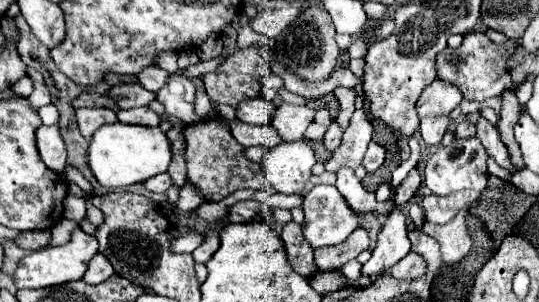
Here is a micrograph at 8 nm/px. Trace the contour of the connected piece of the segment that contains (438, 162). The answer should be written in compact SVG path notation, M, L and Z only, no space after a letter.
M478 137L454 139L448 147L438 147L436 153L428 159L426 169L424 169L424 183L436 195L448 195L448 193L462 191L462 189L484 191L486 179L488 179L486 159L488 159L488 153Z

